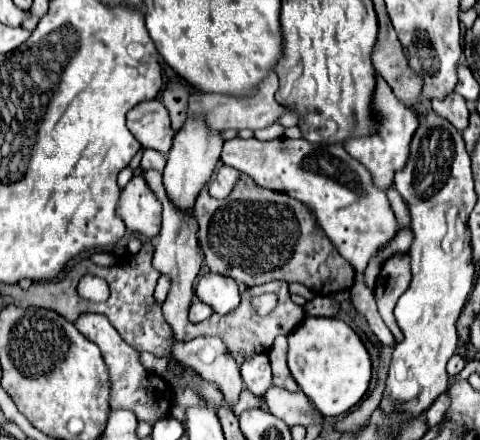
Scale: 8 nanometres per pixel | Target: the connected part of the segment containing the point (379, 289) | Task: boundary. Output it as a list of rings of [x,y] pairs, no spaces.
[[[400,252],[400,254],[394,254],[392,258],[388,258],[382,264],[382,270],[380,270],[380,276],[378,276],[376,288],[374,288],[378,312],[384,320],[384,324],[394,334],[396,342],[402,340],[402,330],[398,328],[392,310],[394,310],[398,298],[406,292],[406,288],[410,284],[410,278],[412,278],[412,274],[410,274],[410,256],[406,252]]]

